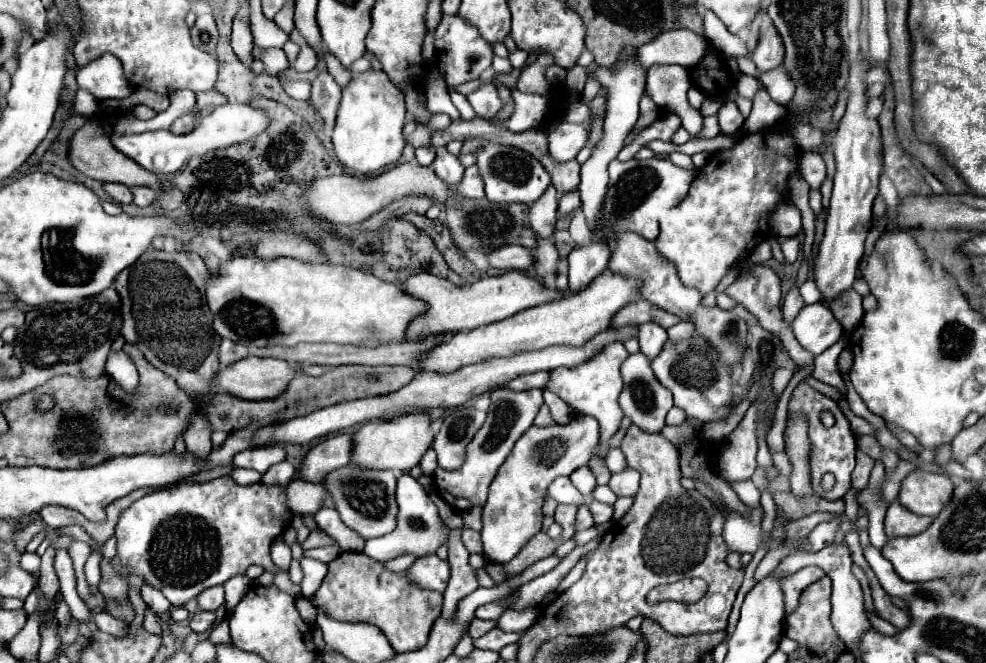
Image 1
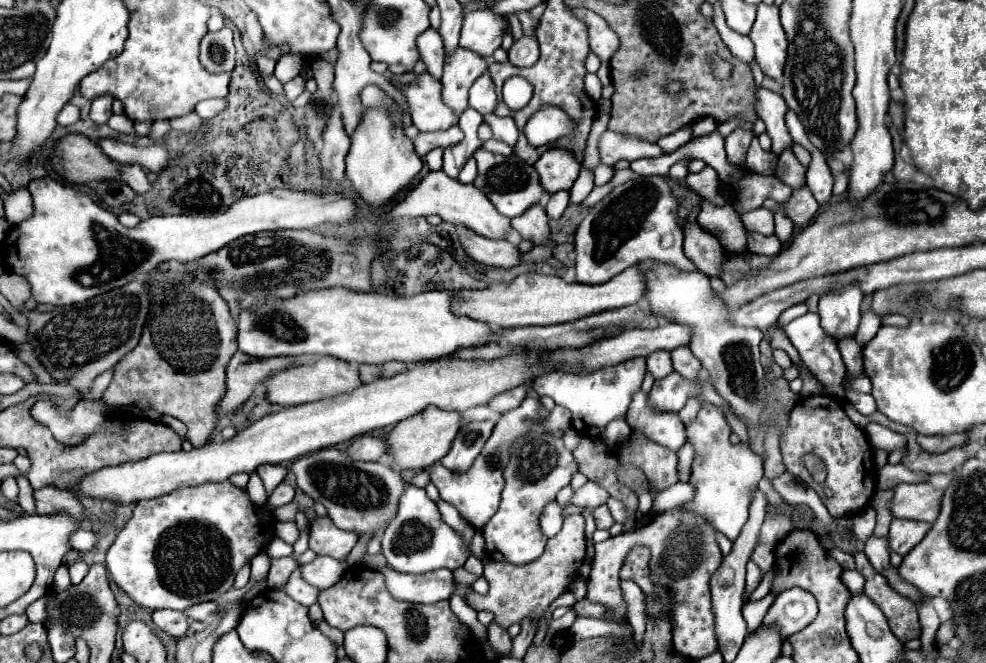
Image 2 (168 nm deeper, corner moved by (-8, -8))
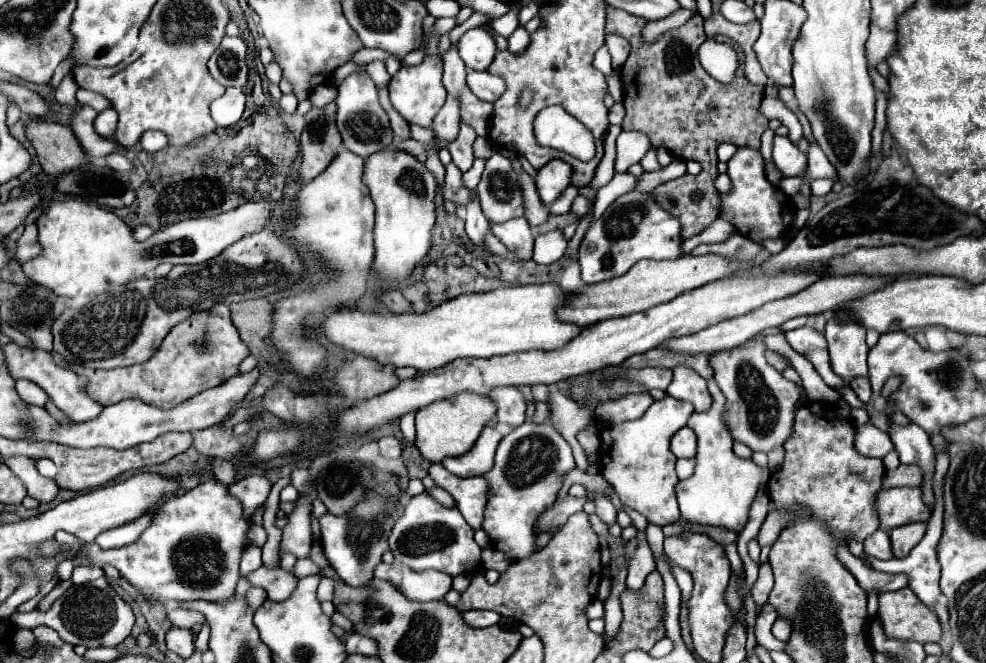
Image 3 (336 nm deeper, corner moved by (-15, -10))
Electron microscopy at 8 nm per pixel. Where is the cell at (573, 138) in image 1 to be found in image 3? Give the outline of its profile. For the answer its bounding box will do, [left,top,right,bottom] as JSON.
[535,159,571,207]

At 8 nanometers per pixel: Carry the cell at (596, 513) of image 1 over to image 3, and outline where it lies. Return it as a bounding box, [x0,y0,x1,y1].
[595,497,617,525]

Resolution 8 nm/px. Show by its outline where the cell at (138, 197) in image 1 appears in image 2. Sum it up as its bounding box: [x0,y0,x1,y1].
[122,165,152,195]

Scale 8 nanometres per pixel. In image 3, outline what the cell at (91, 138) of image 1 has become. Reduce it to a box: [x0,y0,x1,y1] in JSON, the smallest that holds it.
[25,119,87,175]

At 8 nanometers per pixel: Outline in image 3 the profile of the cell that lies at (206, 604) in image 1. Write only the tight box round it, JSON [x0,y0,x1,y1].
[167,609,203,629]

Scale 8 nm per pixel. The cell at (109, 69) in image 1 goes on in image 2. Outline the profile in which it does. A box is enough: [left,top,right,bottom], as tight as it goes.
[90,95,114,125]

